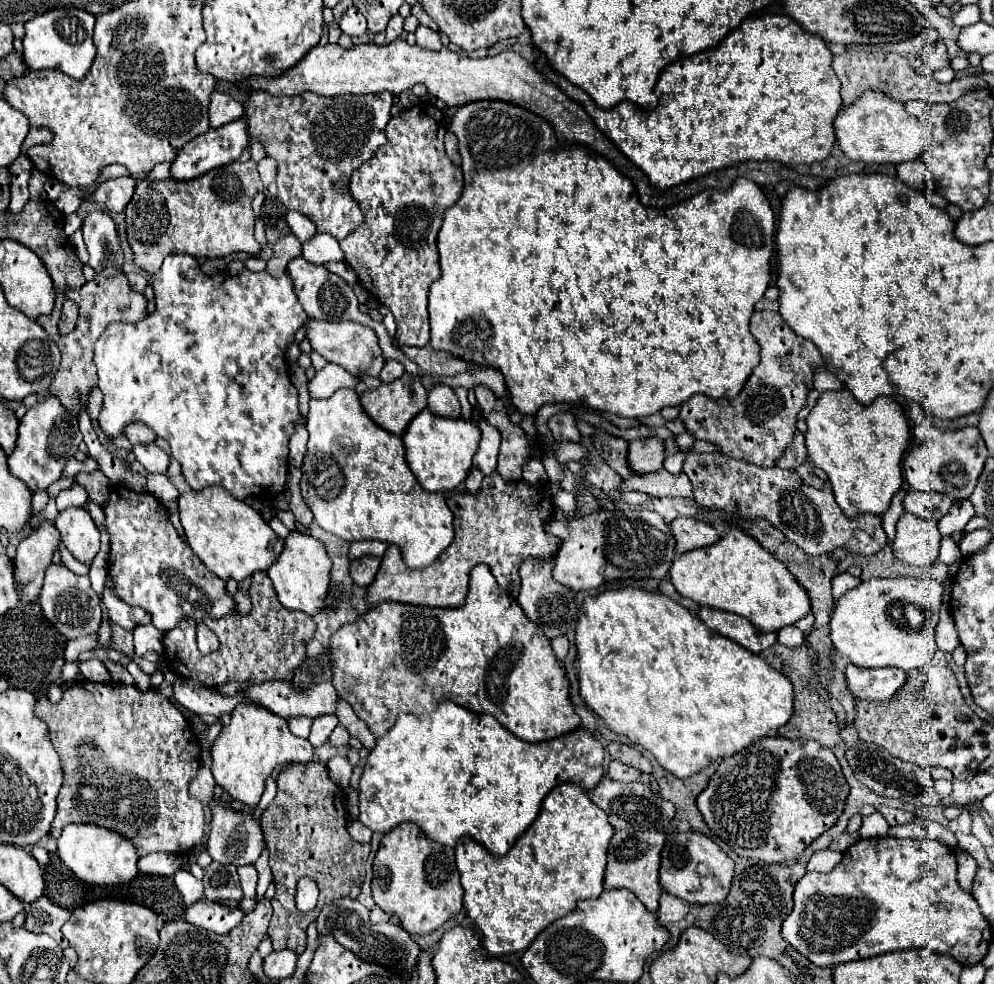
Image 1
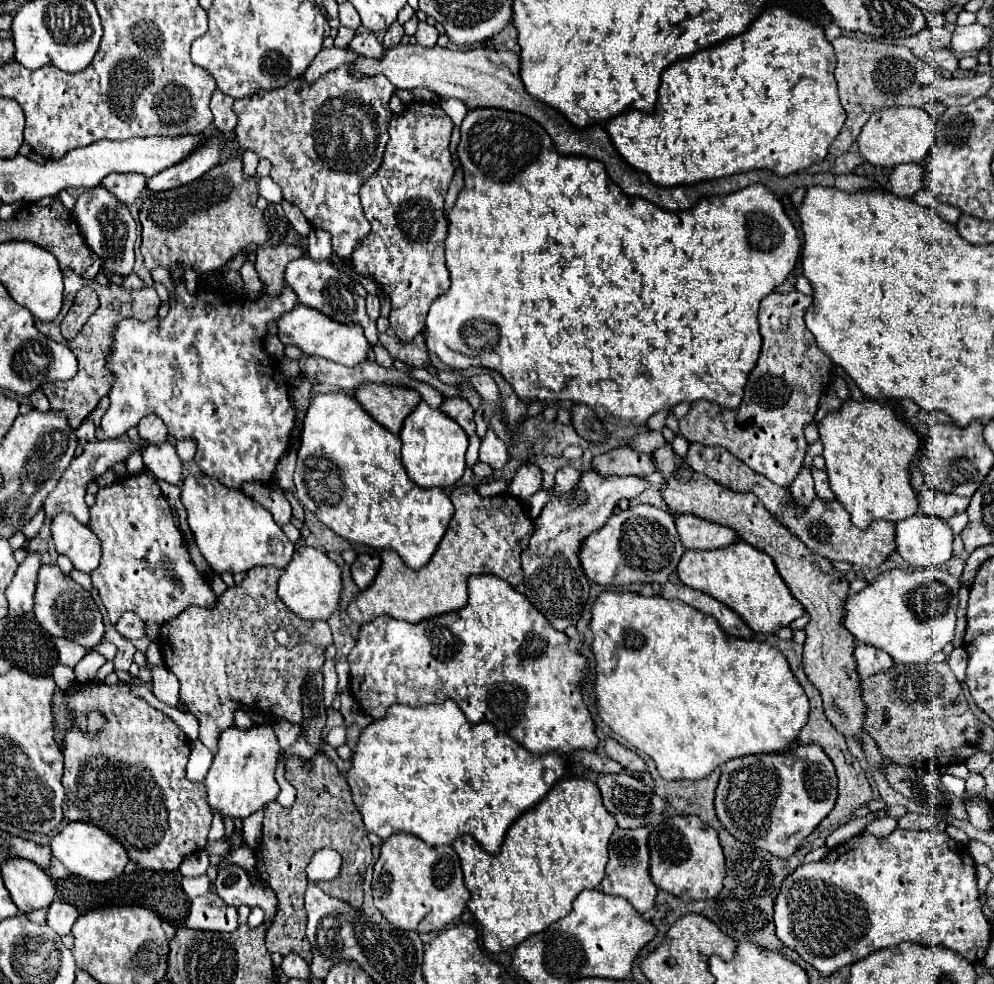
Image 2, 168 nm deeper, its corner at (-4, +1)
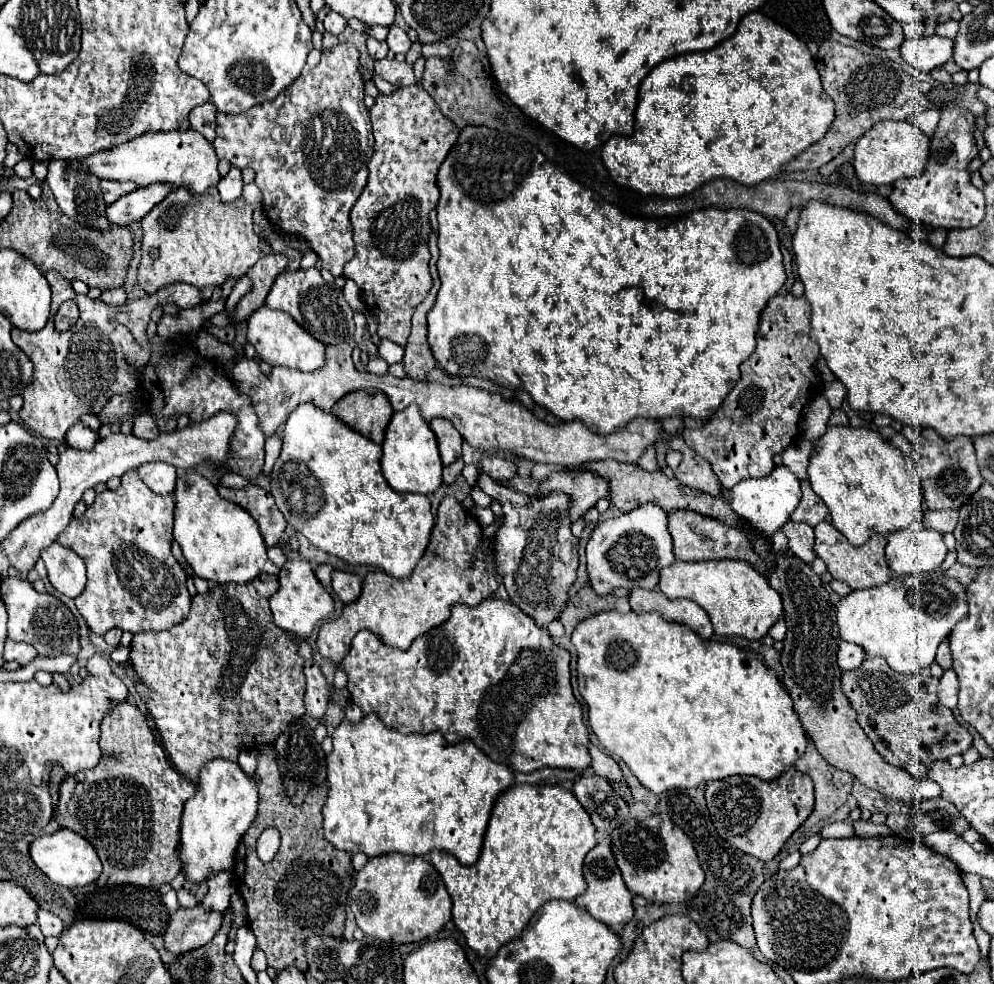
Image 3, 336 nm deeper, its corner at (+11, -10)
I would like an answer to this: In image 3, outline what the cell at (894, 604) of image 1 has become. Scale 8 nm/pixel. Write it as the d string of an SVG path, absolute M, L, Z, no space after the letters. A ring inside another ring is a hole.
M941 570L929 574L893 576L887 584L853 590L837 606L839 636L859 644L869 658L881 656L903 674L915 674L935 662L939 644L967 614L967 588Z

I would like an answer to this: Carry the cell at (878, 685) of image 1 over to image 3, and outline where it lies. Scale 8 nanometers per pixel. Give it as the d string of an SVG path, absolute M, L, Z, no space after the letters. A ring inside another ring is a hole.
M839 640L839 652L837 652L837 662L841 670L855 670L861 666L865 660L865 652L857 644L849 644L845 640Z

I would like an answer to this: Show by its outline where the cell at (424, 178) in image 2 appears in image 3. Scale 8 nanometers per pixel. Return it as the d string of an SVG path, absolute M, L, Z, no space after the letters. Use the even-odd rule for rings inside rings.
M421 86L399 88L389 96L379 94L375 104L369 110L373 136L375 136L375 154L371 156L369 178L367 184L351 210L353 224L353 240L355 240L355 256L345 264L345 276L353 278L361 290L361 296L367 308L377 316L381 338L387 338L399 346L407 344L411 332L411 316L417 302L423 302L427 292L431 290L431 274L429 274L429 212L437 206L439 188L435 184L439 166L447 158L451 146L459 138L459 128L437 110L437 104Z

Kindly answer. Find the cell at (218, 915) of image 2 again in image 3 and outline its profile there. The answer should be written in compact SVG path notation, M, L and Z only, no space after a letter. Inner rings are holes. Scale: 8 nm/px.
M203 906L179 908L165 930L165 948L175 956L181 956L189 950L205 946L217 934L221 922L221 912L205 910Z

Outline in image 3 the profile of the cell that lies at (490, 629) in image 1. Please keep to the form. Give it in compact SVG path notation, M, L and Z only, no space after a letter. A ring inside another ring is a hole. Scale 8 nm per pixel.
M489 598L489 600L483 600L481 604L477 606L461 606L461 604L455 604L451 608L451 616L445 624L429 630L427 634L419 636L411 648L407 652L403 650L397 650L397 648L391 648L387 644L383 644L375 634L363 630L359 632L355 638L353 638L353 644L351 644L351 650L349 654L345 656L345 660L341 662L341 668L349 674L349 692L351 692L351 700L361 706L363 714L371 714L371 710L383 720L385 726L401 732L401 734L429 734L429 732L441 732L445 736L445 740L449 744L457 744L457 742L463 742L463 740L471 740L479 750L483 750L493 762L499 762L499 764L505 764L513 770L519 770L519 772L535 772L535 770L541 770L541 768L565 768L565 770L575 770L575 772L583 772L585 768L591 766L591 756L589 756L589 732L587 732L587 726L583 724L583 714L581 714L581 704L575 700L573 696L573 690L571 690L571 674L569 674L569 652L563 650L559 652L557 646L553 644L549 632L545 628L539 628L533 618L529 618L521 608L517 608L515 604L509 604L505 600L495 600L495 598Z

